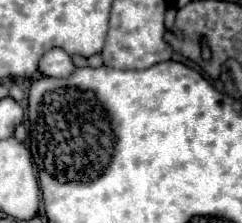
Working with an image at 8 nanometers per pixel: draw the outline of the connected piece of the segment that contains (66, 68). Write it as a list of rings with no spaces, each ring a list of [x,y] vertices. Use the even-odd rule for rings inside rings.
[[[51,48],[39,60],[39,72],[43,76],[67,78],[69,74],[73,74],[73,70],[75,70],[75,64],[71,62],[71,56],[61,48]]]

